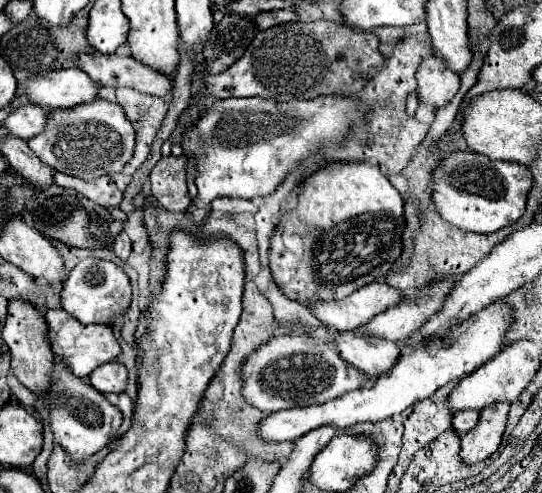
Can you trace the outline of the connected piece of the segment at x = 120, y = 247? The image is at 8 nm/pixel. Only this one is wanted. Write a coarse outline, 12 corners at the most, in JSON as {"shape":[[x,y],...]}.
{"shape":[[119,232],[113,244],[117,258],[127,262],[131,254],[131,240],[125,232]]}

